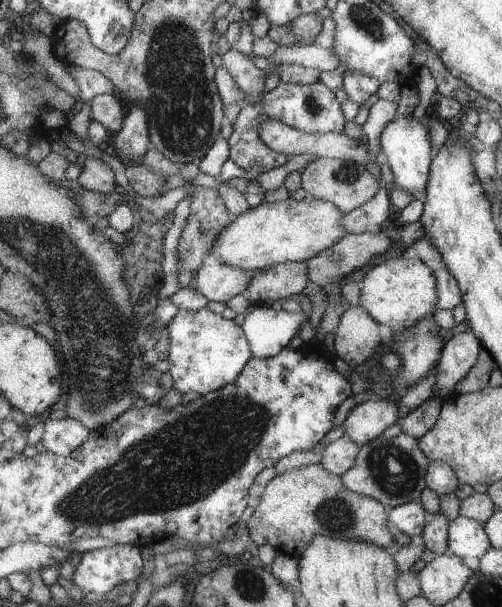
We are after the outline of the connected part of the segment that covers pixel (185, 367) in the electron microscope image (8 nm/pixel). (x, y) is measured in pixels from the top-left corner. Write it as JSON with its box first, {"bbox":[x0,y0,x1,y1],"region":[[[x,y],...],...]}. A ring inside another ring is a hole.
{"bbox":[164,307,253,396],"region":[[[205,307],[198,311],[181,309],[169,323],[168,329],[171,333],[171,348],[168,355],[164,357],[171,364],[168,373],[174,381],[174,386],[182,393],[196,391],[203,396],[222,389],[234,383],[253,358],[251,345],[244,328],[235,323],[234,320],[225,319],[221,314],[213,313]]]}

